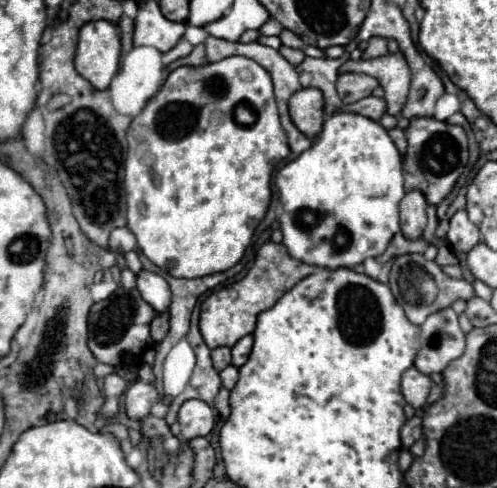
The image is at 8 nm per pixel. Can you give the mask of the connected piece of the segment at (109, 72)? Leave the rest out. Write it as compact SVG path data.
M107 20L89 22L79 32L75 54L77 72L87 78L97 90L107 90L119 70L121 42L117 30Z

